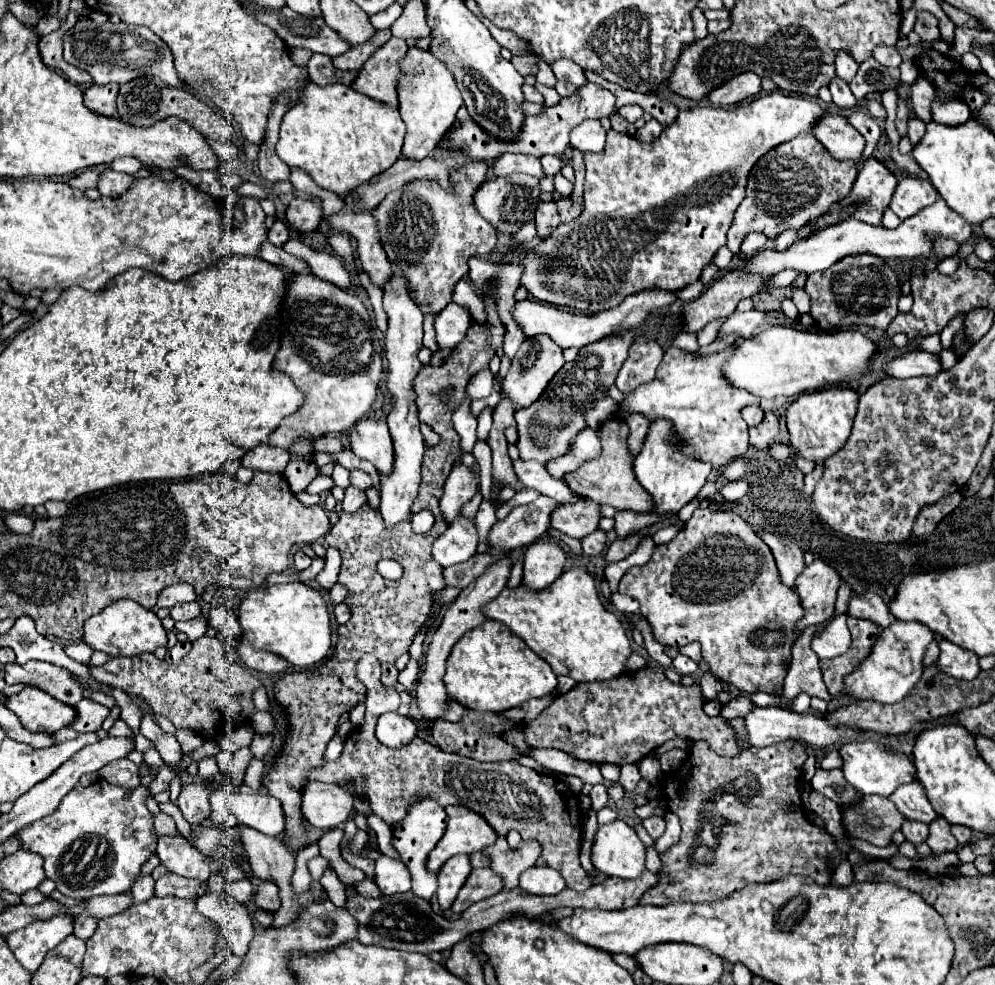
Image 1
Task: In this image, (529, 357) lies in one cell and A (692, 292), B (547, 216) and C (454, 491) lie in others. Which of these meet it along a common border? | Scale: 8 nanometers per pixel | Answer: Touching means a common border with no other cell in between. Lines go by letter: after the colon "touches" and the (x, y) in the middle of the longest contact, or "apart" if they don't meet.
A: apart
B: apart
C: apart

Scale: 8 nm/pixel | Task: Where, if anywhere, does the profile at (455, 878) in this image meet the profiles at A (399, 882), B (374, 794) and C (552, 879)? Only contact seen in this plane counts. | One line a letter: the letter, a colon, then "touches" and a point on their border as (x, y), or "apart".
A: apart
B: apart
C: apart

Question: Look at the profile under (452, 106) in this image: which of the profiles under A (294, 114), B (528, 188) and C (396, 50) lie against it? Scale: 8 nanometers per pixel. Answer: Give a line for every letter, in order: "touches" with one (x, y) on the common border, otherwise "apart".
A: touches (405, 130)
B: apart
C: touches (402, 76)

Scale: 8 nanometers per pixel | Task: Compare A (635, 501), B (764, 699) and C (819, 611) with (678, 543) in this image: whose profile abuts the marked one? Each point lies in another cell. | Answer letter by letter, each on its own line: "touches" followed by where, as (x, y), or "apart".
A: apart
B: touches (766, 692)
C: touches (800, 605)

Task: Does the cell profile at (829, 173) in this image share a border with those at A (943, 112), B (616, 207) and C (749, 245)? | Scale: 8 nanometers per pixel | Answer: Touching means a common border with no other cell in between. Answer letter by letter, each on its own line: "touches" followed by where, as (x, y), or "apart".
A: apart
B: touches (748, 176)
C: touches (749, 233)

